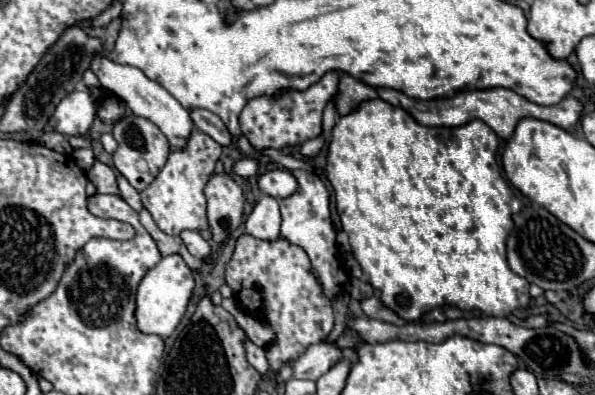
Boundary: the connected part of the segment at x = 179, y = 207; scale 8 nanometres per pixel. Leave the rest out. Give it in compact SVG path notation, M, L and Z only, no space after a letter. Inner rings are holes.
M198 129L192 131L192 137L188 137L188 145L184 149L170 151L164 169L140 193L142 205L150 211L152 219L164 233L180 235L186 229L192 229L192 231L208 229L204 185L208 183L210 175L214 173L214 167L216 167L216 161L220 155L222 155L222 145Z

